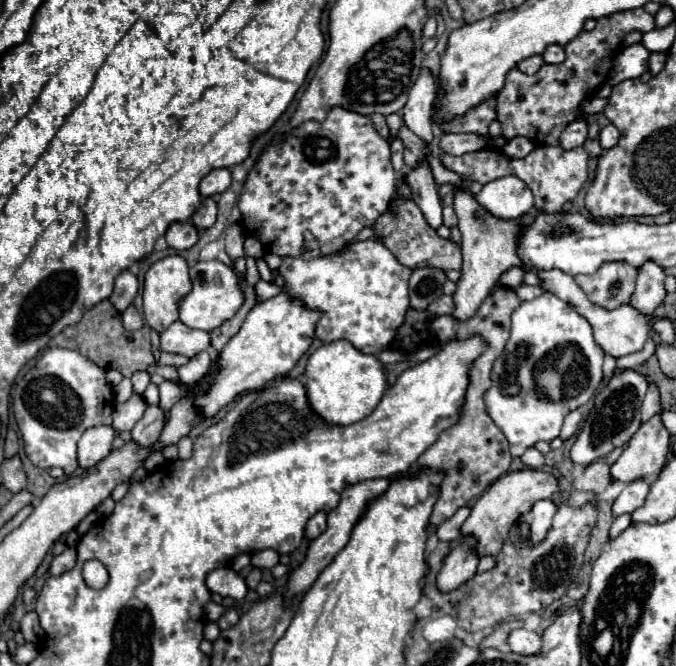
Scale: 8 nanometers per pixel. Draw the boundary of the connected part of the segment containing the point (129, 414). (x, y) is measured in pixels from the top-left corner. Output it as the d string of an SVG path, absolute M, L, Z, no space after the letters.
M132 394L132 398L124 404L116 404L114 408L114 428L116 430L132 430L134 424L144 416L146 402L142 396Z

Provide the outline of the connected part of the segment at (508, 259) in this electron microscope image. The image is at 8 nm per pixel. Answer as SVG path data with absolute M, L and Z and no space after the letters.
M462 188L456 192L454 198L454 210L458 216L458 230L462 234L462 276L456 282L456 292L452 294L454 300L454 312L452 318L456 322L468 320L476 314L476 308L484 302L484 298L492 292L492 288L498 284L498 278L512 266L520 266L520 260L516 256L518 248L518 234L524 224L530 224L534 220L534 214L526 214L516 220L500 220L486 212L470 194L468 188Z

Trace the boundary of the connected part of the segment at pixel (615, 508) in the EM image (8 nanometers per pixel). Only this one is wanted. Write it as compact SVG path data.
M636 480L630 482L622 494L616 498L616 502L612 504L612 516L622 516L622 514L632 514L636 508L640 508L644 504L648 496L648 482L646 480Z

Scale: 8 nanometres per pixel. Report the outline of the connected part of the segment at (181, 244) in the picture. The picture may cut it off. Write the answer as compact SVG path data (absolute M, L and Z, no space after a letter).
M176 222L168 228L166 240L174 250L186 250L198 242L198 230L192 222Z

